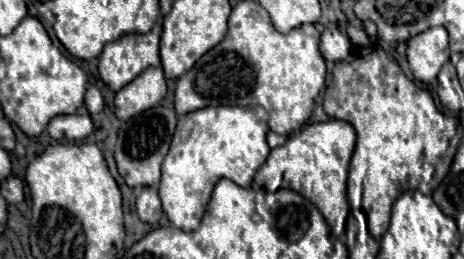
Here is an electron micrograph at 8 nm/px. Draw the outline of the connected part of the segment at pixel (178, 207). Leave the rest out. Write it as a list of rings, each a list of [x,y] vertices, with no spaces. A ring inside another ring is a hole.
[[[218,105],[196,109],[196,113],[186,113],[180,117],[170,143],[170,153],[162,163],[162,181],[158,189],[170,223],[186,233],[196,231],[210,201],[212,189],[222,177],[238,181],[240,187],[250,187],[258,167],[270,155],[266,133],[268,113],[260,105]]]

